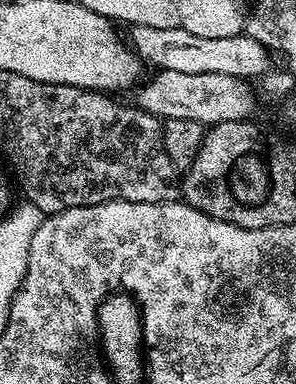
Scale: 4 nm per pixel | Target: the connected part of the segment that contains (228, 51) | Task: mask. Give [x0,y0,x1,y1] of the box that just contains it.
[129,26,271,80]

